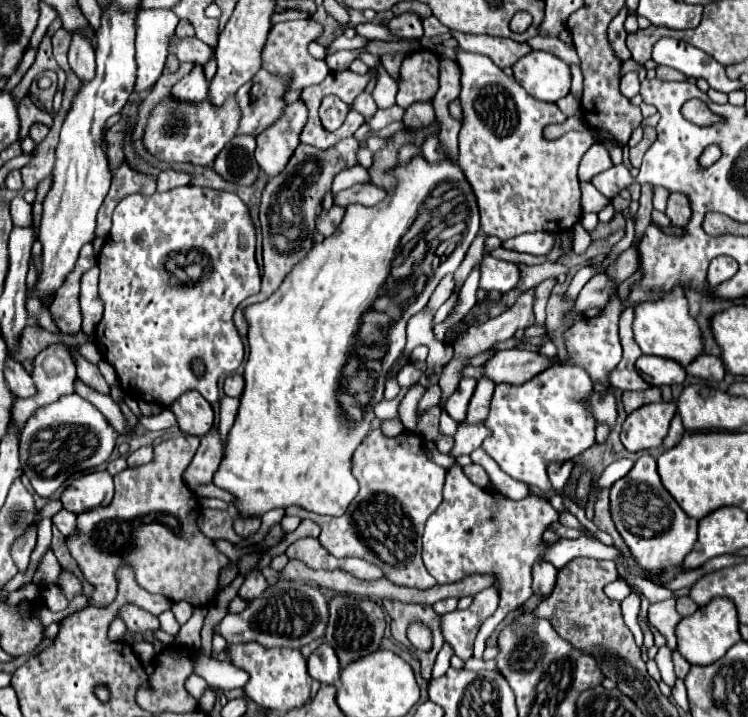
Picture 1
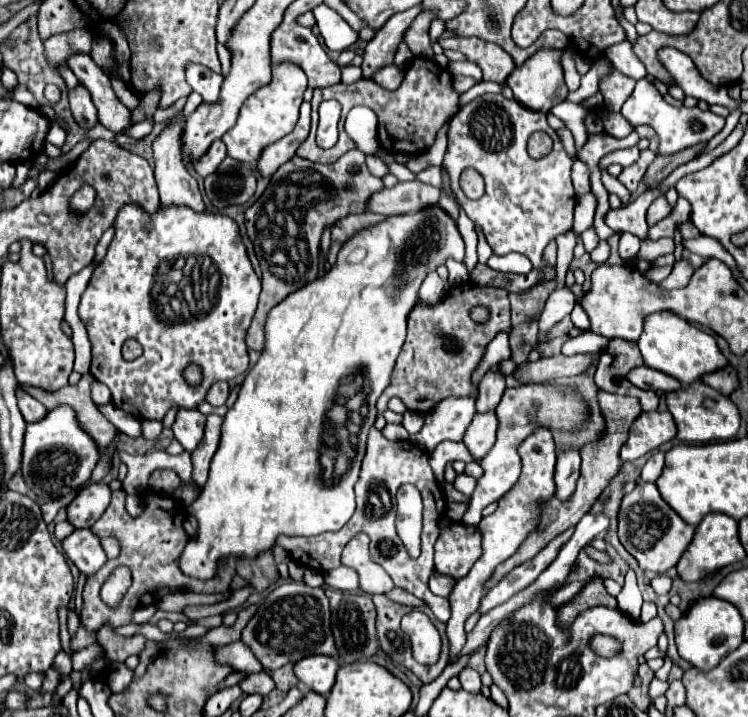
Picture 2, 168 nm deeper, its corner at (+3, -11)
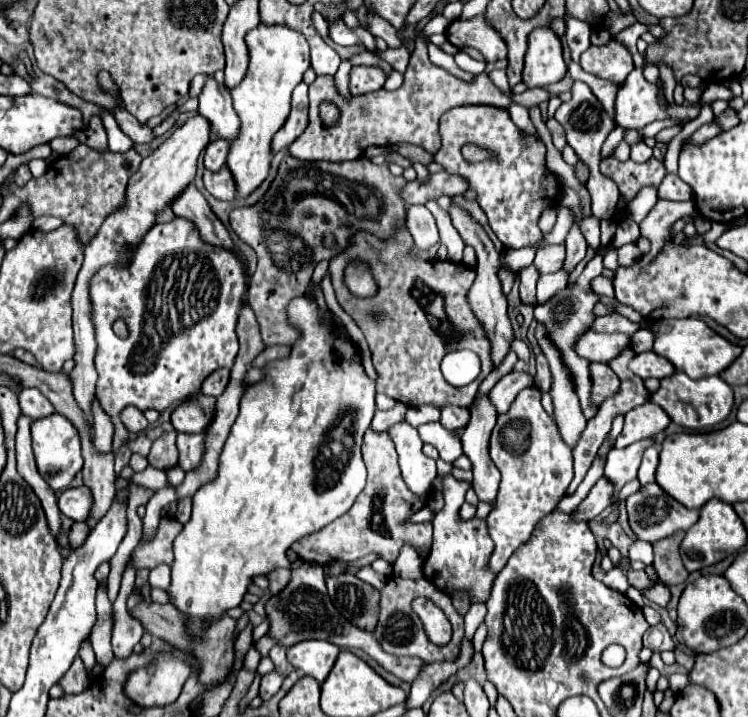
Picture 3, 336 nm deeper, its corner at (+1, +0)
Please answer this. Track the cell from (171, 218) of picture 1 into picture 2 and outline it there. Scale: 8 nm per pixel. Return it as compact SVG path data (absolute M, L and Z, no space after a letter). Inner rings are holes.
M125 205L115 219L115 237L107 255L93 271L79 303L79 317L87 327L93 349L91 375L109 387L117 409L141 421L161 421L173 405L195 409L213 383L231 381L247 371L245 333L257 309L259 291L261 281L251 267L239 227L233 219L213 213L195 213L189 207L161 207L157 213L149 215L141 207ZM125 339L137 339L143 347L143 355L125 361L121 357ZM187 365L197 365L201 369L203 381L195 387L183 379L183 367Z

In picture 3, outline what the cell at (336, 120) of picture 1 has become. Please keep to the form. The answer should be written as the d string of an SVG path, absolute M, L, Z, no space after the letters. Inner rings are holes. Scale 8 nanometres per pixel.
M325 100L319 106L319 112L321 112L321 120L323 120L323 124L327 128L333 128L339 122L339 118L341 118L341 110L333 102L329 102L329 100Z

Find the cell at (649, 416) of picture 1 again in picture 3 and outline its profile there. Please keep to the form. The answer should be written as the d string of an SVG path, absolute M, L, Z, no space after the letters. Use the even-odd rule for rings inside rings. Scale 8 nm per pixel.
M647 402L643 406L637 406L625 414L625 426L615 446L627 448L633 442L639 442L663 432L669 424L671 424L671 418L659 404Z

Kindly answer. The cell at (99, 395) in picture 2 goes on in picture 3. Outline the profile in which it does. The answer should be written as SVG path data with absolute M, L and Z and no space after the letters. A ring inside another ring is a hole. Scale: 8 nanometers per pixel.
M93 396L93 402L91 402L91 412L93 412L93 430L95 430L95 436L93 436L93 444L99 452L111 452L111 446L113 446L113 422L111 418L107 418L109 414L103 412L103 406L99 404L99 398Z

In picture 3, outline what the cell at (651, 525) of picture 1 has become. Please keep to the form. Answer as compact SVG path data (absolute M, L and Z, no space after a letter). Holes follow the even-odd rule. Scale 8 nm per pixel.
M657 482L645 484L635 494L631 494L627 498L627 512L629 512L629 526L635 532L635 536L649 544L655 544L667 536L673 536L679 530L689 530L695 524L695 520L699 520L699 510L683 508Z

